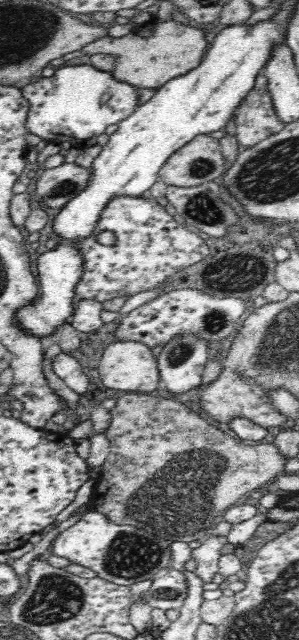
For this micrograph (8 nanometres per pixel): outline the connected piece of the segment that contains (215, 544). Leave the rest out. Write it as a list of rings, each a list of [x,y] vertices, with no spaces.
[[[211,536],[200,547],[192,550],[192,556],[197,562],[194,573],[204,584],[213,582],[219,569],[218,559],[221,557],[221,549],[227,544],[228,537]]]

